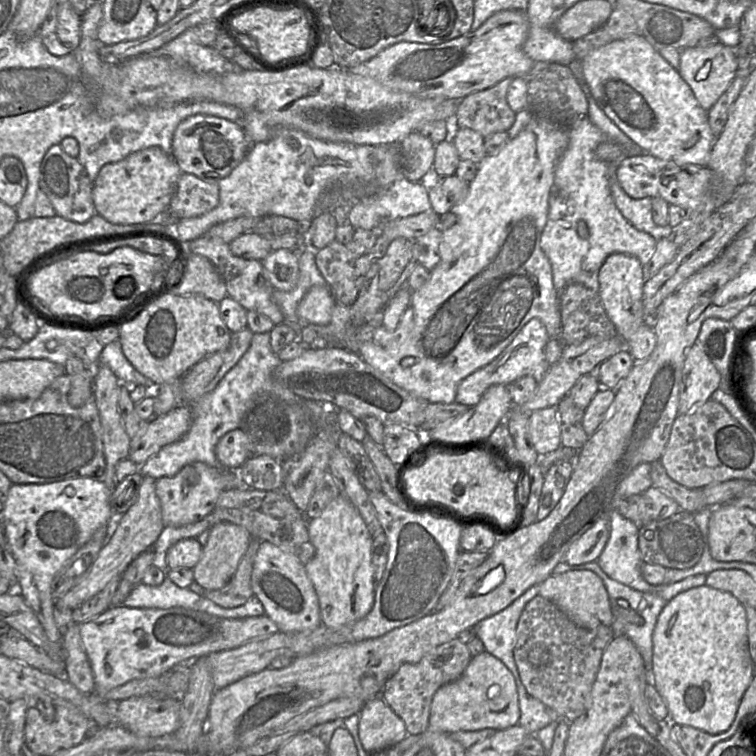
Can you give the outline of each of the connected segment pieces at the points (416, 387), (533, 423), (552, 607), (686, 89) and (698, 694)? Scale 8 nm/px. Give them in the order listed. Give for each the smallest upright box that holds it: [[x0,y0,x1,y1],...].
[[359,115,568,404],[528,407,561,456],[514,595,614,722],[581,35,715,167],[652,585,754,735]]

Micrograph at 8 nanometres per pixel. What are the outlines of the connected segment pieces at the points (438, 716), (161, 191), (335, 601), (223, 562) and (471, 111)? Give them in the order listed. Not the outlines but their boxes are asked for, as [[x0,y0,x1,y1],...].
[[428,651,520,733],[92,146,181,224],[304,495,375,629],[192,521,252,591],[456,77,516,136]]

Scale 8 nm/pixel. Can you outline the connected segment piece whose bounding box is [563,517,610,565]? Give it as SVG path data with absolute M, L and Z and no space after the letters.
M598 519L575 540L566 551L563 561L569 565L580 565L597 561L609 538L609 519Z

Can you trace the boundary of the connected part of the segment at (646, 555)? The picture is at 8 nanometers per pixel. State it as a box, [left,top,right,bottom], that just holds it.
[638,509,704,569]

